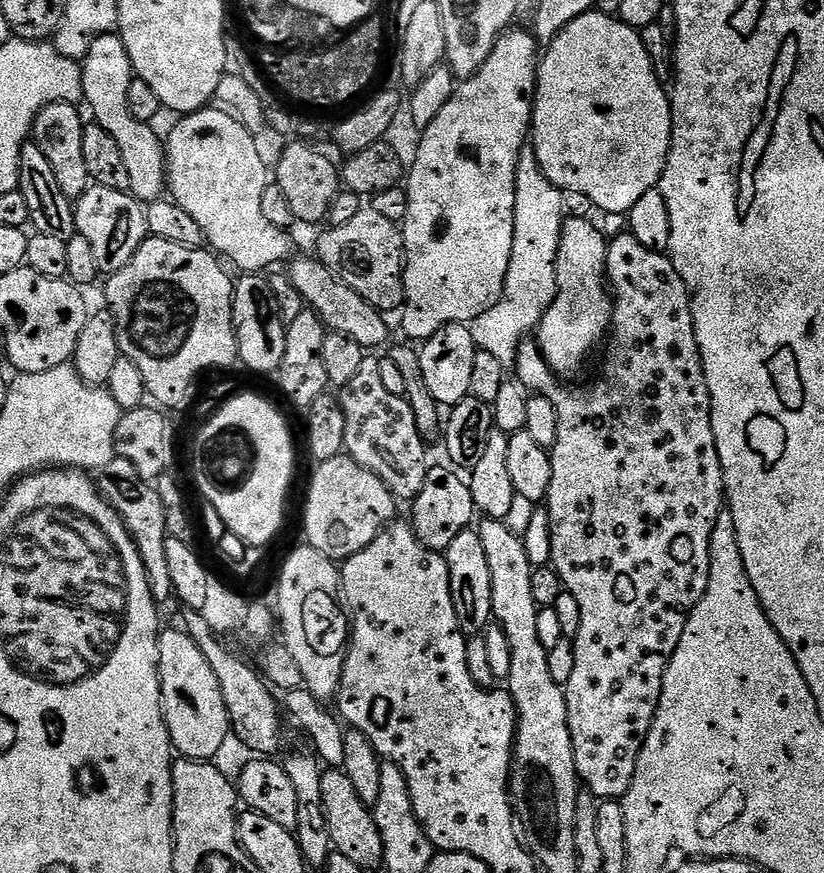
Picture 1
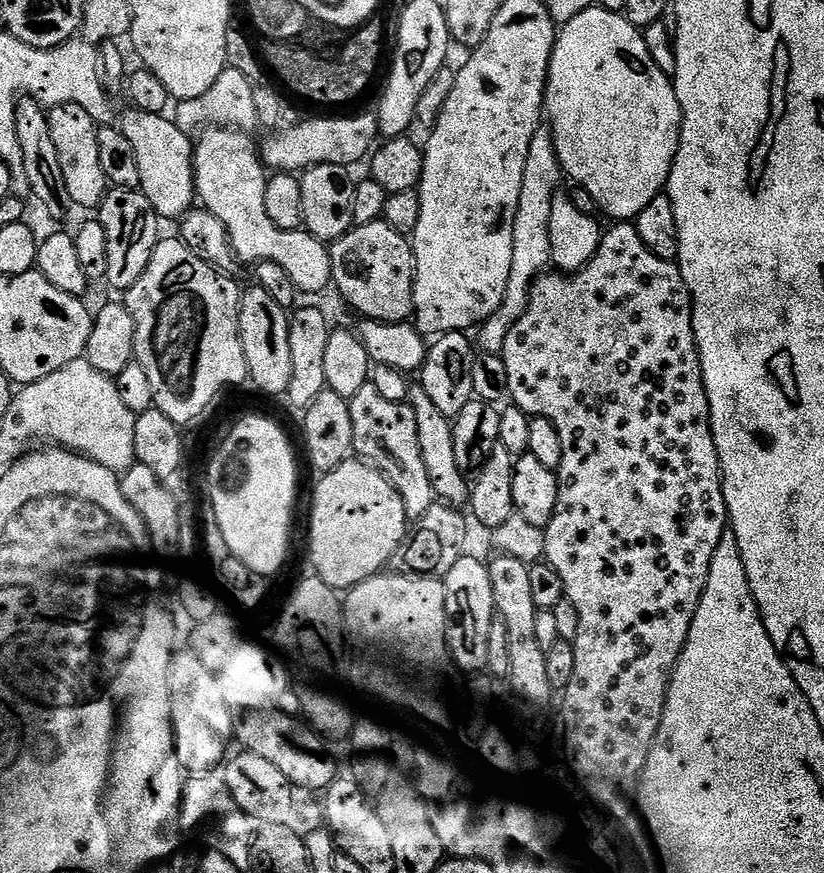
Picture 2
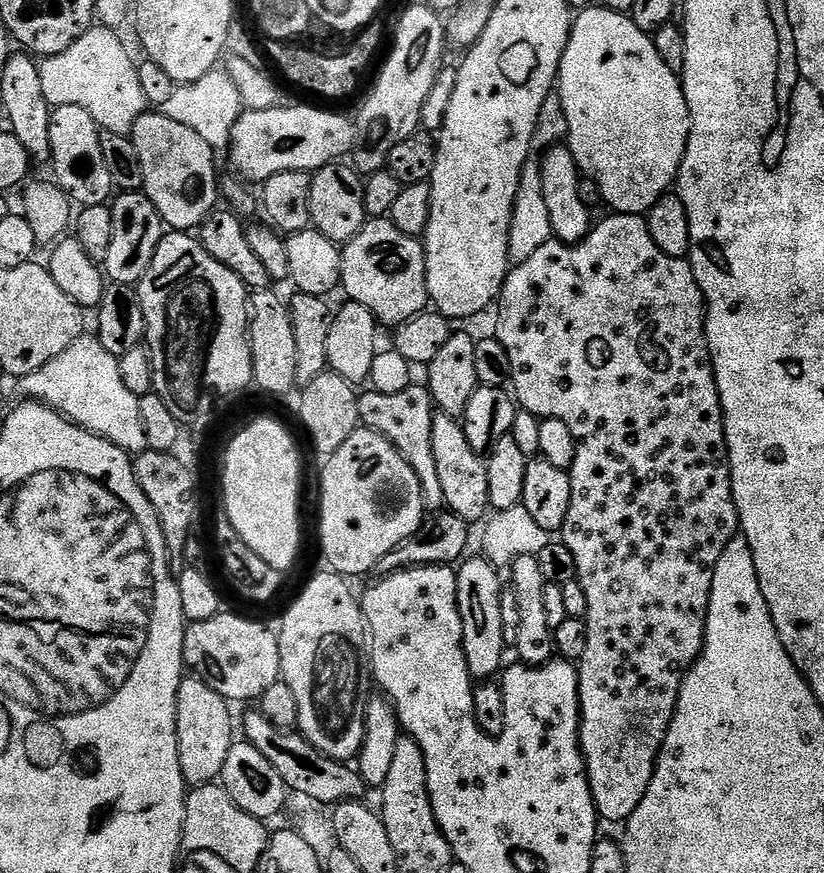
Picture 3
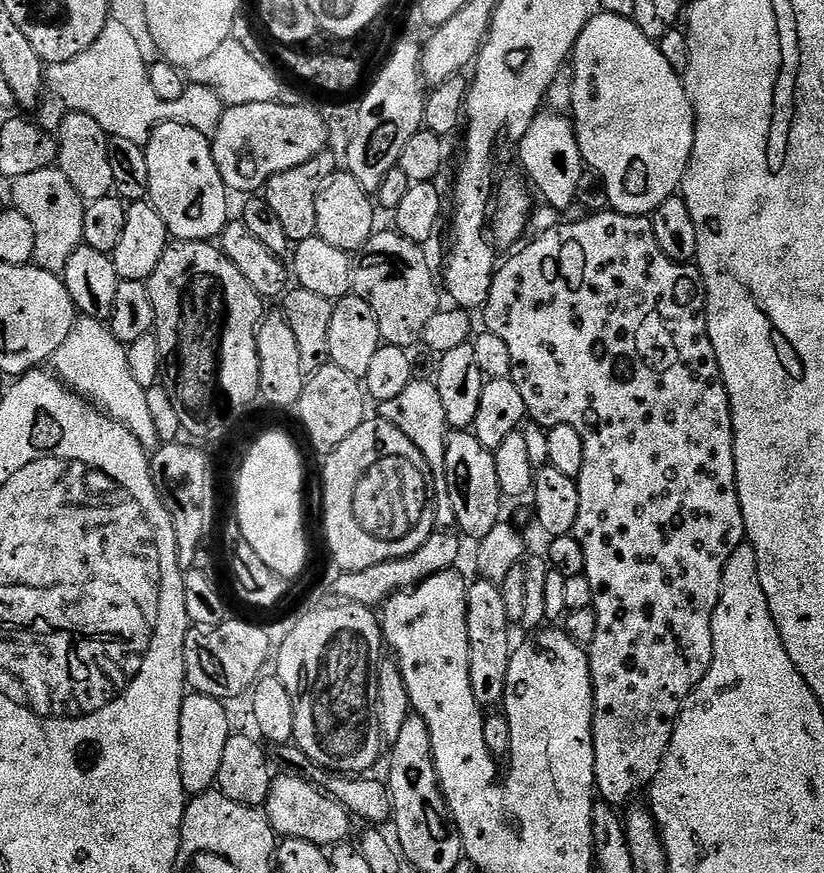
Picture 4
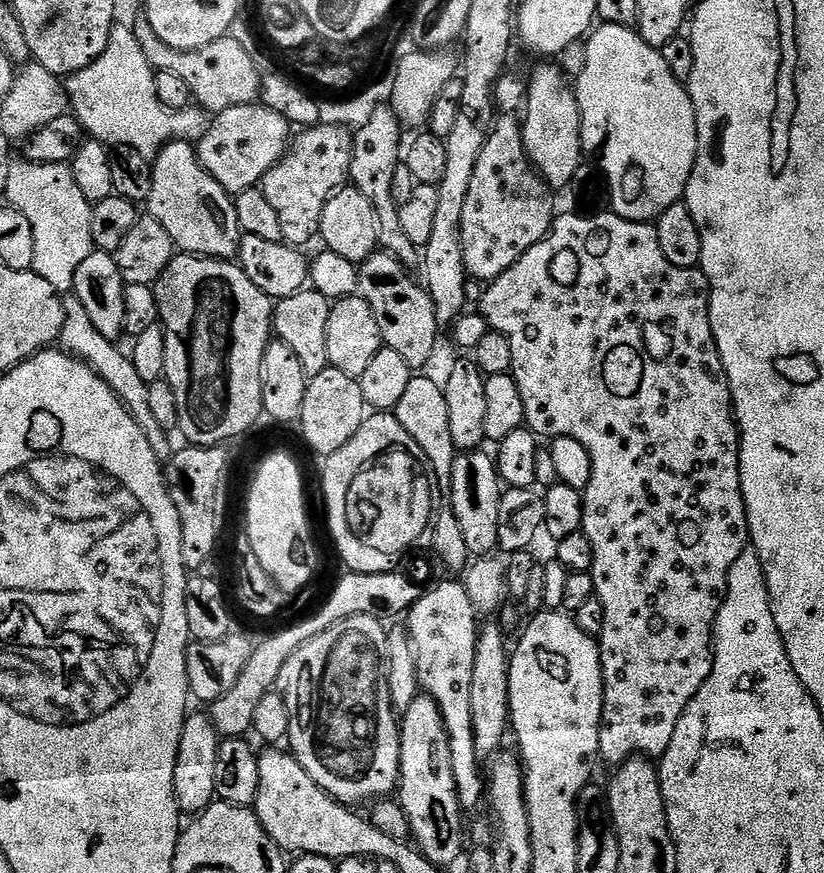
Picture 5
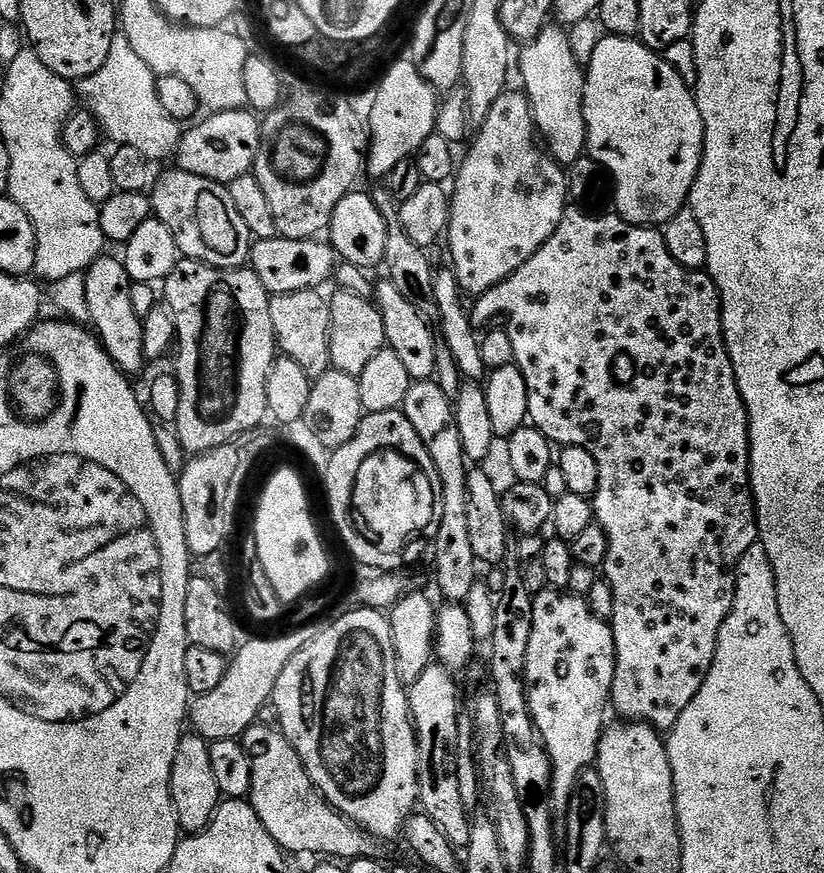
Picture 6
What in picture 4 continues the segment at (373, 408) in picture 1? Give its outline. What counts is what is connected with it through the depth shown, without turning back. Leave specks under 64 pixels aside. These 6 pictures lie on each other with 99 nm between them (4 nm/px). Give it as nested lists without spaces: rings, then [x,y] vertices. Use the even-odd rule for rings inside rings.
[[[413,378],[410,386],[398,394],[398,398],[379,401],[379,419],[390,422],[418,446],[418,454],[426,458],[426,466],[430,473],[430,491],[432,493],[432,506],[436,510],[436,523],[441,529],[452,530],[456,528],[454,506],[450,506],[450,494],[446,490],[446,442],[448,441],[449,426],[446,422],[446,409],[442,407],[442,398],[438,395],[435,383],[431,379],[420,380]]]

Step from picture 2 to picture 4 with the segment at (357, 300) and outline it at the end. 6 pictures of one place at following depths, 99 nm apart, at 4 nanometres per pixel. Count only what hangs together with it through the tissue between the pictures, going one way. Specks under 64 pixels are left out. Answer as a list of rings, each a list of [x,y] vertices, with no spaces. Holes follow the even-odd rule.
[[[377,230],[355,253],[352,292],[370,302],[370,310],[374,310],[374,318],[378,318],[381,341],[385,344],[412,350],[415,344],[423,341],[430,318],[441,311],[442,292],[437,277],[436,280],[432,277],[432,268],[424,257],[424,251],[421,245],[410,242],[395,230]]]

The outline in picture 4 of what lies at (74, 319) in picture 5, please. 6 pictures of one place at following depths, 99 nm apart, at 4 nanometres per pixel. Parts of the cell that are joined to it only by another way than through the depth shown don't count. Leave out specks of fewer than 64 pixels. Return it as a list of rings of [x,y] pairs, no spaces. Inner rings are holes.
[[[89,316],[77,317],[66,342],[52,355],[50,368],[67,388],[79,393],[101,412],[127,428],[150,456],[161,443],[147,405],[145,388],[138,385],[129,368],[127,347],[112,334],[111,327]]]

